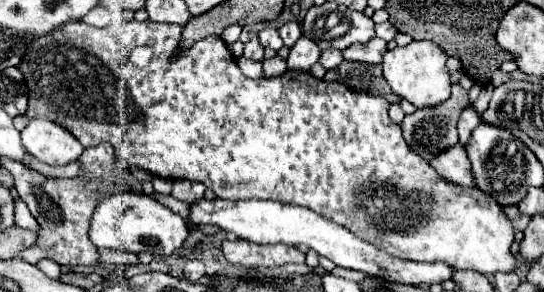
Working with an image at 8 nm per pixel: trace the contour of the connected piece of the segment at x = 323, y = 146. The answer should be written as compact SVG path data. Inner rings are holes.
M130 20L124 24L112 24L106 28L94 28L84 22L68 22L62 26L62 30L54 30L46 38L40 38L28 46L28 52L18 66L24 72L26 86L28 86L28 118L46 118L52 122L58 122L64 126L68 132L72 132L86 148L96 146L98 142L106 140L114 146L118 159L124 160L128 166L142 168L154 176L162 178L188 178L188 180L198 180L204 182L206 188L210 188L218 198L228 198L228 200L250 200L250 198L260 198L260 200L278 200L286 204L298 204L314 210L316 214L346 226L354 236L374 244L378 250L388 252L390 256L402 258L402 260L412 260L412 262L448 262L454 266L454 270L476 270L482 274L496 274L496 272L512 272L516 268L516 260L510 254L510 244L514 240L514 228L498 202L484 194L478 188L464 188L458 186L446 178L442 178L426 160L418 158L408 150L408 144L402 138L400 124L396 124L388 116L388 102L382 96L370 96L362 92L350 92L342 82L326 82L320 78L314 78L310 72L300 72L300 70L286 70L282 76L274 78L258 78L252 80L244 76L230 54L228 46L220 36L208 36L198 40L192 48L188 48L176 62L170 62L170 56L176 52L180 42L180 26L178 24L160 24L160 22L138 22ZM140 46L152 48L152 58L149 51L137 51Z

